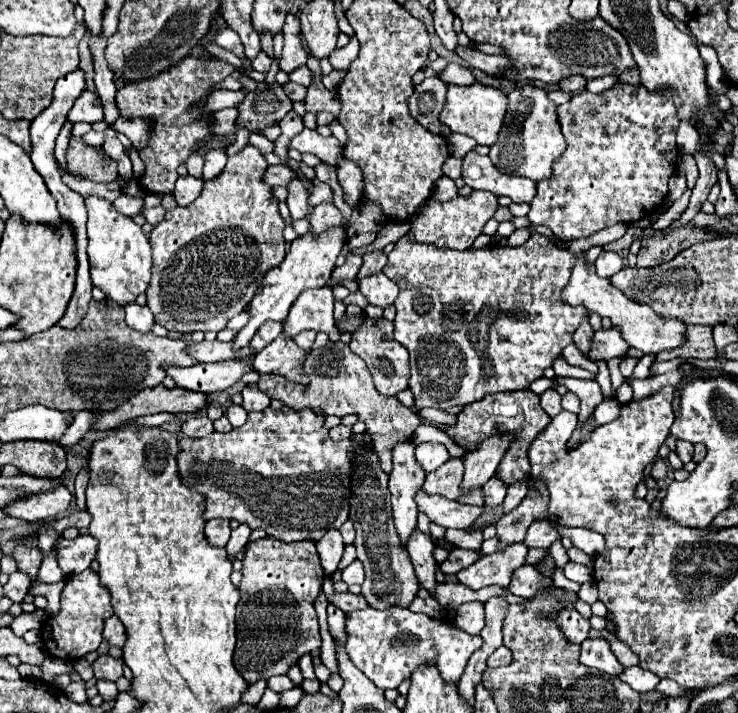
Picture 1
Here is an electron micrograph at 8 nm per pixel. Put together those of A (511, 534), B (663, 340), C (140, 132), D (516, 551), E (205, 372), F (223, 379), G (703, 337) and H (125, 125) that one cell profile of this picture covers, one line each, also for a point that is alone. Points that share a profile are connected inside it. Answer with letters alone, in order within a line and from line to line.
A
B
C H
D
E F
G

